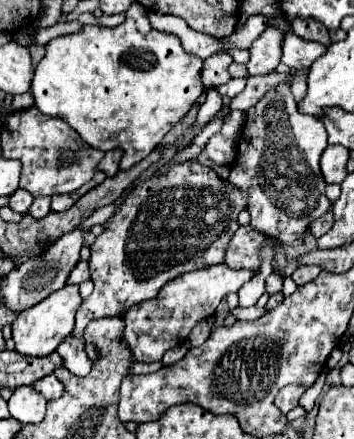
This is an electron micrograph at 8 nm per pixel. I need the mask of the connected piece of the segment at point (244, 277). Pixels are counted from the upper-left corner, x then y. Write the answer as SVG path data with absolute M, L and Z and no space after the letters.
M210 265L204 269L196 269L190 273L184 273L172 281L168 281L158 297L144 301L142 305L134 305L130 309L130 313L126 313L124 323L124 339L130 345L130 351L134 353L136 361L142 363L154 363L154 361L162 361L164 351L180 345L192 331L192 327L200 321L200 319L208 319L214 315L218 303L222 297L226 297L228 293L238 293L238 289L250 281L256 273L248 271L248 269L230 269L228 265Z

